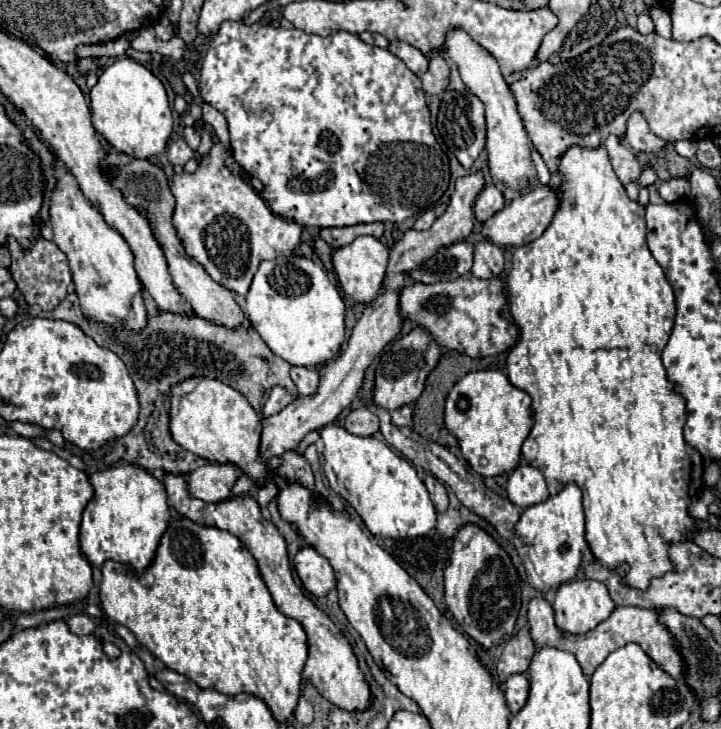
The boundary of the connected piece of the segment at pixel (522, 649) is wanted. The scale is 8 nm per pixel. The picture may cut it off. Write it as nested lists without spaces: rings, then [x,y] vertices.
[[[521,628],[511,642],[505,644],[503,654],[497,662],[497,674],[501,680],[505,680],[511,674],[517,672],[527,672],[529,670],[529,662],[531,662],[531,654],[535,652],[535,642],[531,640],[531,634],[527,628]]]

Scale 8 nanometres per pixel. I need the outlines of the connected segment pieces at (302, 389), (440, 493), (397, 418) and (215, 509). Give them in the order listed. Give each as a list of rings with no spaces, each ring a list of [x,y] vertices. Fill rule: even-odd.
[[[295,366],[291,370],[291,378],[293,378],[293,382],[295,382],[301,396],[317,394],[317,386],[319,386],[319,372],[317,370]]]
[[[429,474],[429,476],[425,478],[425,486],[427,486],[429,494],[431,494],[431,500],[433,500],[435,508],[437,508],[439,512],[447,510],[447,504],[449,504],[449,498],[447,498],[447,490],[445,490],[443,482],[439,482],[439,480],[437,480],[437,478],[433,476],[433,474]]]
[[[407,404],[407,406],[393,410],[391,418],[393,418],[393,424],[397,426],[413,426],[413,406]]]
[[[165,474],[165,488],[169,494],[169,506],[173,506],[181,516],[185,516],[185,518],[189,518],[201,526],[213,526],[213,528],[231,532],[253,554],[253,558],[257,560],[257,566],[259,566],[259,574],[261,574],[265,586],[269,588],[277,610],[281,610],[281,614],[285,614],[289,618],[295,618],[297,622],[301,622],[301,626],[307,632],[309,658],[307,658],[307,664],[303,668],[303,676],[313,682],[313,686],[319,690],[319,694],[323,698],[327,698],[331,704],[335,704],[347,712],[369,710],[373,694],[371,694],[369,684],[363,676],[363,670],[357,664],[357,658],[353,654],[349,640],[331,622],[331,618],[323,610],[319,610],[303,594],[303,590],[295,584],[295,580],[289,572],[289,558],[287,558],[285,540],[277,532],[273,522],[261,518],[259,504],[253,498],[241,498],[241,496],[237,496],[237,498],[231,496],[231,498],[217,502],[217,504],[199,502],[197,498],[191,498],[187,494],[187,484],[185,484],[183,476],[177,476],[177,474]]]

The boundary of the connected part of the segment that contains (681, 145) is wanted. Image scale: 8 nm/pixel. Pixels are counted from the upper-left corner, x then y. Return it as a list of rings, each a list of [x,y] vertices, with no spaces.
[[[680,140],[673,142],[673,148],[679,156],[685,156],[685,158],[693,158],[695,152],[697,152],[697,142],[695,140]]]

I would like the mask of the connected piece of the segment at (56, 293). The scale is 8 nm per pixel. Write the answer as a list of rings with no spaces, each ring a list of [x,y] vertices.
[[[13,238],[9,240],[7,248],[11,252],[9,272],[11,272],[13,280],[17,282],[17,288],[21,290],[25,302],[29,306],[33,306],[33,304],[41,306],[43,312],[55,310],[61,304],[61,300],[69,294],[69,290],[73,286],[65,254],[55,246],[55,242],[49,242],[49,240],[43,240],[43,238],[37,238],[29,252],[21,250],[21,246]]]

